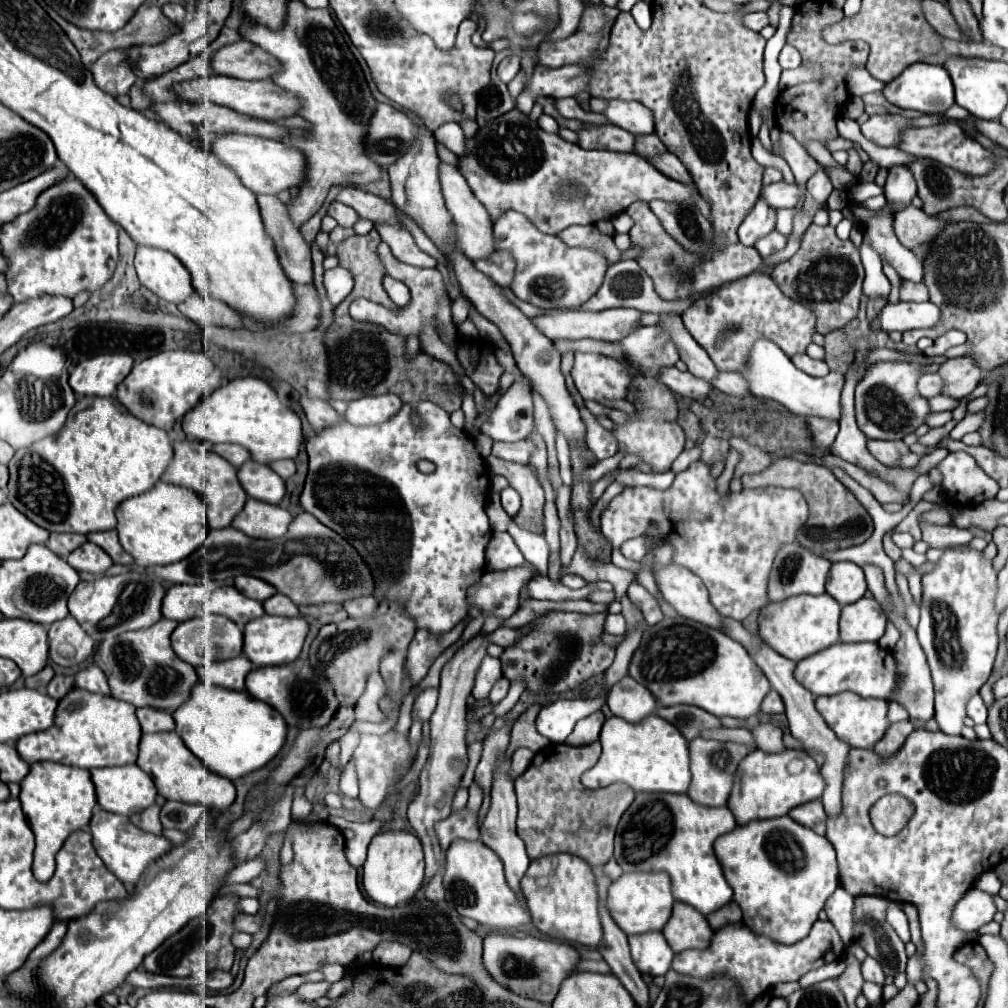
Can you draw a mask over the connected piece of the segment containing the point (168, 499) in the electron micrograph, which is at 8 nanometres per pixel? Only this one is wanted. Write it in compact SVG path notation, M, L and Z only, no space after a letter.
M160 481L144 495L122 501L116 509L116 517L120 545L134 557L134 563L140 567L170 565L182 561L184 557L194 553L210 533L206 505L200 495L164 481Z

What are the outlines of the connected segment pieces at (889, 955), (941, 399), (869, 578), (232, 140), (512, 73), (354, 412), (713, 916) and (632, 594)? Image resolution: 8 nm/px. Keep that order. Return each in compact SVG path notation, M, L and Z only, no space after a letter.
M864 895L864 897L856 897L856 907L854 907L854 941L860 943L864 947L864 951L874 957L886 975L896 977L898 973L906 971L906 951L904 951L904 941L896 935L896 931L886 923L886 907L888 907L888 899L884 897L874 897L874 895Z
M936 395L936 397L928 399L928 405L930 405L932 411L952 411L958 405L958 401L944 397L944 395Z
M866 563L862 569L866 573L866 583L868 583L870 593L874 595L874 599L880 605L884 605L884 597L886 597L884 591L886 591L886 587L884 587L884 573L882 573L882 569L876 567L876 565L870 565L870 563Z
M224 133L214 139L212 153L230 167L240 181L254 191L256 195L278 195L284 189L298 187L304 181L304 155L298 153L298 149L286 147L280 141L264 139L256 135L242 135L242 133Z
M518 57L504 59L504 61L498 65L498 77L500 77L500 81L510 83L510 81L516 77L518 69L520 69L520 59L518 59Z
M394 393L372 395L372 397L348 401L348 411L344 417L354 425L378 425L388 421L400 407L402 401Z
M730 901L722 909L710 913L706 919L712 925L712 929L720 929L720 927L724 927L728 923L740 923L742 921L742 911L740 911L740 907L734 901Z
M636 581L630 583L630 587L628 587L628 597L630 597L632 603L636 603L636 605L642 609L642 615L644 615L644 619L646 619L648 625L656 625L658 621L664 619L662 611L658 609L656 599L654 599L640 583L636 583Z

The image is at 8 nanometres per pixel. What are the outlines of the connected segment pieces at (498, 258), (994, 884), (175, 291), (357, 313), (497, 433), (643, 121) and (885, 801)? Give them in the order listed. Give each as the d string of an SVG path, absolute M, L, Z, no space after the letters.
M494 251L488 257L476 259L474 267L484 275L488 275L494 283L502 287L510 287L510 281L514 275L514 259L508 251Z
M994 871L982 873L975 881L975 887L989 894L997 894L1001 886L1002 883Z
M138 245L134 265L140 283L170 303L178 305L194 293L188 269L168 251Z
M384 241L378 245L378 251L376 251L376 253L378 253L378 257L380 257L380 261L382 261L386 273L388 273L390 277L394 277L394 279L398 279L398 281L402 281L404 285L410 287L412 301L410 301L410 305L406 305L404 309L400 309L400 311L396 313L396 311L384 309L382 305L372 303L372 301L356 299L356 301L350 305L350 315L352 315L354 319L358 319L358 321L374 321L374 323L386 327L388 331L400 333L400 335L404 335L404 337L420 335L420 331L422 331L422 327L424 327L426 323L432 323L432 325L438 329L438 323L436 323L436 317L434 317L434 315L436 315L436 299L438 299L440 293L446 289L444 283L442 283L440 271L438 271L438 269L422 269L422 267L414 267L414 265L408 265L408 263L398 261L398 259L392 255L390 247L388 247Z
M526 377L514 381L480 431L494 441L526 439L532 427L532 385Z
M612 99L612 101L608 101L608 107L602 111L602 115L610 123L614 123L614 125L618 125L618 127L634 133L634 135L654 131L654 119L652 119L650 109L646 109L638 101Z
M898 793L884 795L876 805L870 809L872 825L882 835L896 835L904 829L908 819L914 815L914 805Z

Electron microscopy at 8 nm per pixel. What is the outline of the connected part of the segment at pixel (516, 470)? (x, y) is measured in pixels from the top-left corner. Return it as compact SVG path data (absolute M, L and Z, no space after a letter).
M486 457L486 465L494 475L504 475L522 497L522 509L516 515L516 523L524 523L526 519L536 519L542 523L542 507L544 507L544 491L532 471L530 463L504 461L498 457Z

